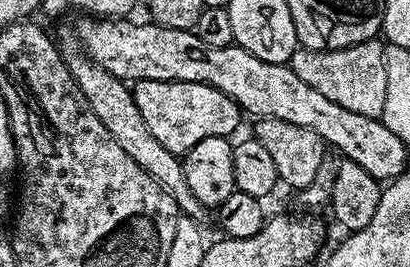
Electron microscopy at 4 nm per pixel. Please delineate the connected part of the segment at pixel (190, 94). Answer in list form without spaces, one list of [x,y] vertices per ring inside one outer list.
[[[139,79],[132,84],[133,100],[147,121],[147,129],[163,149],[175,156],[183,157],[199,141],[207,137],[229,137],[243,120],[243,112],[227,93],[202,83],[184,83],[183,81],[151,81]]]

